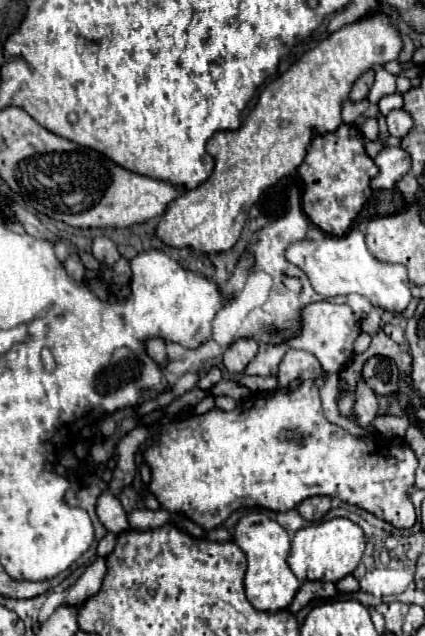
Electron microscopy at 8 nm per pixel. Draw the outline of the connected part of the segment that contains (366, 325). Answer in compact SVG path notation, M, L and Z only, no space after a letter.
M373 306L373 309L368 313L366 319L361 324L361 330L370 335L379 333L382 329L380 328L381 316L384 313L380 308Z

